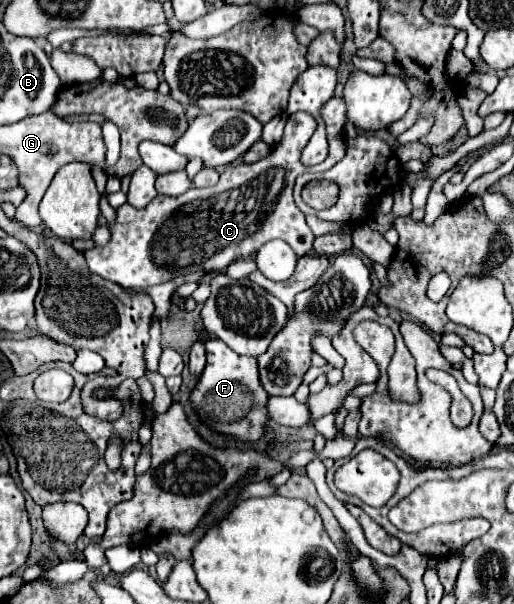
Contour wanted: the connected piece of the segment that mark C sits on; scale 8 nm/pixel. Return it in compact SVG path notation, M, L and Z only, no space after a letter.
M333 98L325 108L329 156L317 166L307 168L299 160L303 146L309 142L309 138L315 132L315 120L307 112L297 112L297 114L291 114L287 118L285 134L271 148L269 156L265 156L265 158L261 158L253 164L245 164L245 162L229 164L229 168L225 168L221 172L221 178L215 186L211 186L211 188L189 188L185 194L181 194L177 198L157 194L157 198L151 200L141 210L133 208L131 204L123 204L117 210L115 224L109 224L111 242L107 246L95 246L93 250L85 252L89 270L99 274L105 280L111 280L119 286L125 286L125 288L147 288L147 286L155 286L155 284L173 280L175 276L183 276L183 274L191 274L191 272L199 272L199 270L207 272L207 274L225 272L227 266L233 260L249 258L249 256L257 254L257 250L265 242L275 240L275 238L285 240L295 250L297 258L309 254L311 248L313 248L315 236L305 222L305 214L301 214L299 208L293 202L293 186L295 186L295 180L297 180L299 174L329 170L333 164L337 164L345 156L345 122L345 102L341 98Z

